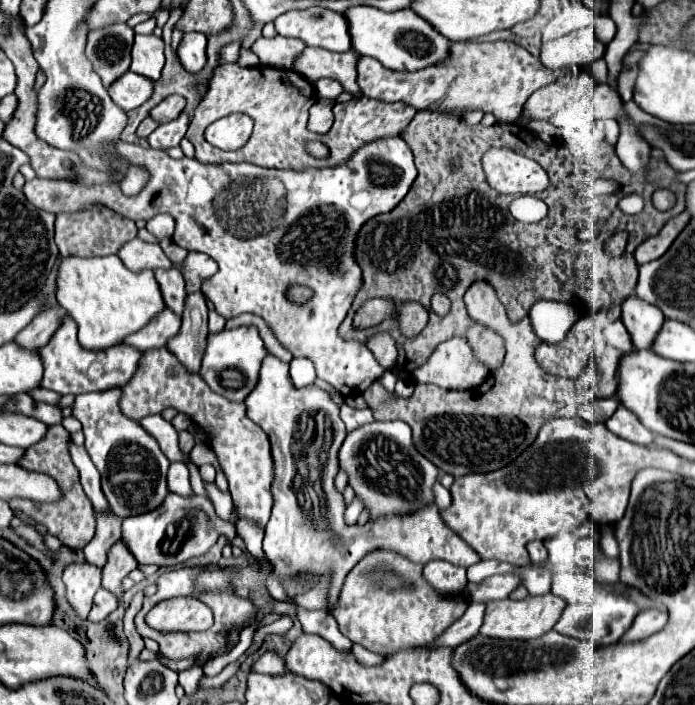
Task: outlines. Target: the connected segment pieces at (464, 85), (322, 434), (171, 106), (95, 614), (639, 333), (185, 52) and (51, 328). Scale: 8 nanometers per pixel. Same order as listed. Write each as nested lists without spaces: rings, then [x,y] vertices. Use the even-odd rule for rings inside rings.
[[[460,41],[452,43],[448,57],[432,67],[420,71],[388,71],[380,61],[372,57],[358,57],[358,87],[366,97],[380,101],[402,101],[410,103],[414,109],[456,109],[462,115],[466,109],[480,109],[492,113],[498,121],[514,119],[514,113],[520,113],[526,99],[540,89],[542,85],[552,83],[560,75],[570,73],[568,69],[552,71],[546,69],[540,59],[530,55],[524,47],[512,41],[496,43],[470,43]],[[474,63],[474,65],[472,65]]]
[[[266,355],[262,359],[258,383],[252,389],[252,393],[246,397],[246,409],[248,409],[248,417],[254,423],[258,423],[270,437],[272,457],[274,457],[274,467],[276,467],[276,479],[272,485],[274,507],[272,507],[272,517],[268,521],[266,535],[264,535],[266,559],[272,565],[274,573],[278,573],[284,581],[296,579],[300,575],[324,577],[326,573],[330,573],[328,611],[336,609],[342,583],[344,583],[346,575],[350,573],[350,569],[372,549],[392,549],[392,551],[412,559],[414,563],[422,563],[422,565],[440,559],[440,561],[448,561],[452,565],[460,565],[460,567],[468,569],[470,565],[480,563],[478,553],[472,551],[456,533],[452,533],[444,525],[444,521],[440,519],[440,511],[434,503],[426,505],[418,511],[400,515],[400,517],[388,515],[388,519],[376,519],[372,523],[368,521],[366,525],[350,527],[344,523],[346,501],[344,501],[342,493],[334,487],[334,477],[340,469],[338,451],[340,451],[340,445],[344,443],[344,423],[338,415],[338,407],[334,405],[330,395],[326,391],[318,389],[316,385],[308,385],[302,389],[294,387],[290,373],[288,373],[288,365],[282,363],[280,359],[272,357],[272,355]]]
[[[168,95],[166,99],[162,99],[156,107],[150,109],[150,117],[156,123],[168,123],[172,119],[176,119],[176,115],[180,115],[180,111],[186,107],[186,99],[180,95]]]
[[[100,589],[100,591],[96,593],[96,597],[94,597],[94,607],[92,607],[90,615],[88,615],[88,621],[98,623],[98,621],[106,619],[116,607],[118,607],[116,599],[112,599],[112,595],[108,595],[108,591]]]
[[[634,295],[624,299],[620,319],[632,335],[634,349],[650,349],[664,323],[664,315],[656,305],[650,305]]]
[[[198,31],[184,33],[182,41],[178,43],[176,53],[186,71],[190,71],[190,73],[200,71],[206,63],[206,35],[198,33]]]
[[[62,307],[58,309],[48,309],[48,311],[42,311],[38,313],[32,323],[20,331],[20,335],[16,335],[16,343],[24,349],[40,349],[48,343],[50,335],[54,335],[56,327],[60,325],[60,319],[66,315],[66,311]]]

